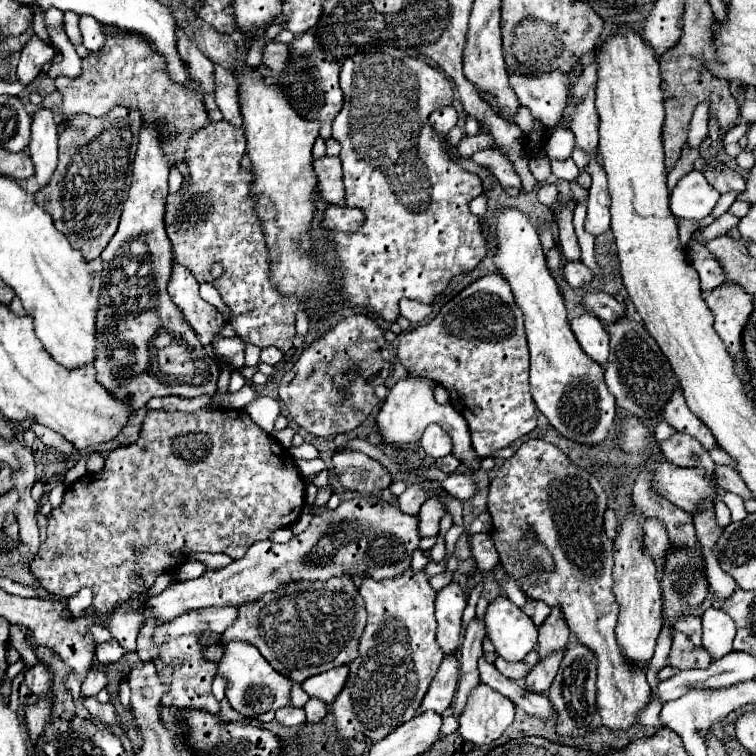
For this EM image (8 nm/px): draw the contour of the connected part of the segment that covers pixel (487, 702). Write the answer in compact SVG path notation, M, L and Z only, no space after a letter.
M478 684L466 702L458 734L472 744L490 744L514 722L514 704L486 684Z

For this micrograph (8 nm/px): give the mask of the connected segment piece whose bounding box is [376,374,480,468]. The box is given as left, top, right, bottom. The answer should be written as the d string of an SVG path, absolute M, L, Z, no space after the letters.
M408 374L404 378L400 378L388 392L378 416L376 416L376 426L380 436L384 438L384 442L396 446L396 448L404 448L412 442L418 442L424 428L428 424L438 424L442 426L452 439L453 450L460 463L470 466L470 468L478 468L478 456L472 448L472 440L470 440L470 430L466 428L466 420L460 412L456 412L450 404L438 404L434 400L434 388L438 384L428 378L428 376L416 376L416 374Z

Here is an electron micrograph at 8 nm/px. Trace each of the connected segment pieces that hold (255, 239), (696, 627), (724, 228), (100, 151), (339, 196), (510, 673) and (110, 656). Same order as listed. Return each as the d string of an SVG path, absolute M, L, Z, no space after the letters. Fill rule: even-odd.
M226 120L210 122L206 128L200 128L190 136L184 158L188 166L188 184L184 184L178 192L168 194L166 198L166 214L164 214L166 232L172 242L174 260L186 266L196 276L198 282L210 282L216 286L216 290L222 296L222 302L232 310L232 326L244 342L256 344L260 348L274 346L282 352L288 352L296 336L294 316L298 304L292 298L278 296L278 292L270 288L264 236L260 232L258 218L254 216L252 198L250 198L250 172L240 168L240 160L244 152L246 152L246 138L242 136L242 128L236 128ZM216 262L222 264L224 268L224 274L220 278L214 278L210 274Z
M684 616L674 624L676 632L684 632L698 648L702 648L702 618L700 616Z
M730 212L722 214L718 220L714 220L710 226L706 226L706 230L702 232L704 238L710 238L710 236L720 236L720 234L726 234L734 224L738 224L738 218L732 216Z
M114 106L100 118L72 116L70 126L58 136L58 166L50 182L34 194L38 206L52 216L54 226L86 260L98 258L118 228L122 202L130 190L130 164L136 156L140 126L142 112L124 106Z
M322 156L314 160L314 172L318 176L318 194L336 206L346 206L342 164L338 156Z
M500 656L496 658L494 666L496 666L506 678L510 678L510 680L522 680L522 678L526 678L528 672L532 670L532 666L526 664L524 660L522 660L522 662L508 662L508 660L500 658Z
M114 638L108 640L108 642L104 642L104 644L98 644L98 648L96 648L96 658L98 658L102 664L114 664L114 662L118 662L122 656L124 656L124 652L122 652L120 644L118 644Z

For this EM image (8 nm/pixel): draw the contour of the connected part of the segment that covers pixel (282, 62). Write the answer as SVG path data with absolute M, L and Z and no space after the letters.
M268 42L262 64L268 64L268 68L274 72L286 72L290 66L290 46L280 42Z

